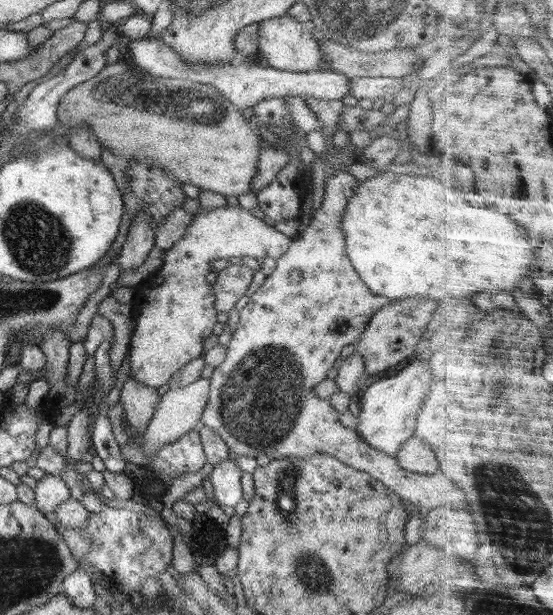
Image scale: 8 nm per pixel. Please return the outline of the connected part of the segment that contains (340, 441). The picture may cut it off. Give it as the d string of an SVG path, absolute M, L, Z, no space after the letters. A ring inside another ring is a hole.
M340 170L338 173L327 178L323 187L323 198L317 202L317 206L312 212L312 220L310 220L310 224L306 226L304 232L291 240L288 251L286 251L282 257L277 259L277 266L272 271L272 274L266 277L263 285L254 292L254 294L249 298L246 306L239 311L240 322L238 322L238 326L236 326L236 330L233 331L231 340L227 344L228 349L226 350L226 357L218 367L214 367L212 376L209 379L210 390L208 394L208 402L204 408L204 412L202 412L200 425L212 427L212 430L216 431L216 433L224 439L224 442L226 442L228 446L228 450L234 451L238 457L248 456L249 458L256 458L260 456L260 454L266 454L268 459L271 460L279 460L280 458L288 457L309 459L310 456L314 456L316 453L324 453L340 460L346 466L371 474L372 478L379 480L384 486L392 489L392 491L394 491L400 498L411 502L411 508L425 511L436 507L446 508L446 506L456 506L456 508L470 510L470 508L468 508L468 497L466 497L466 491L462 490L462 488L458 488L458 484L454 482L454 478L452 478L452 482L446 482L446 478L440 474L440 471L432 474L418 474L416 472L403 470L398 466L395 458L391 458L390 456L387 456L388 454L384 454L384 452L380 452L380 450L368 446L368 443L360 438L358 432L345 427L339 420L340 414L336 409L334 409L334 407L332 407L332 405L330 405L329 399L321 399L315 394L314 387L327 378L326 374L328 370L334 366L334 361L340 356L342 348L349 344L357 344L360 337L363 335L364 330L368 327L372 316L376 314L378 310L381 310L383 308L382 306L388 306L390 302L393 302L393 299L375 295L370 291L370 289L368 289L368 286L366 286L364 281L360 279L360 275L356 273L356 269L354 269L352 262L349 260L348 254L345 252L347 241L343 230L341 230L341 219L344 219L349 198L353 197L355 189L358 186L359 180L354 178L352 174L349 174L348 171ZM292 270L298 270L298 272L300 272L300 280L298 280L298 282L290 280L290 272L292 272Z

